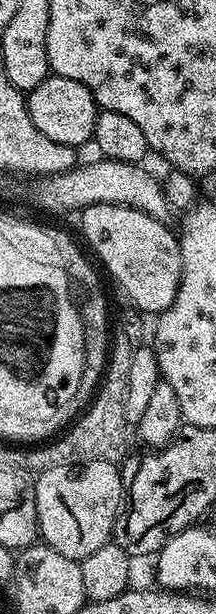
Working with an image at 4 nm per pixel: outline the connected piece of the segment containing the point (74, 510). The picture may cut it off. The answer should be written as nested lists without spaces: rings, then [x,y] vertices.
[[[110,462],[43,469],[35,477],[39,539],[58,550],[58,554],[78,561],[109,543],[113,539],[112,531],[115,528],[117,531],[122,501],[126,496],[126,480],[120,477],[118,469],[116,464]]]

